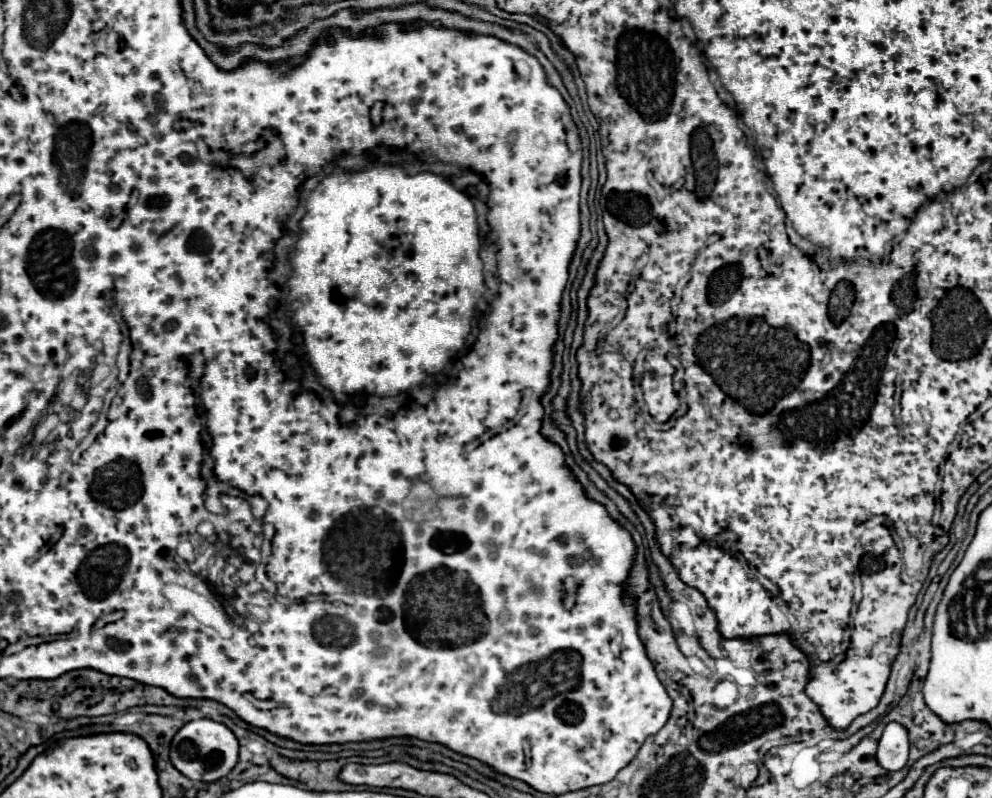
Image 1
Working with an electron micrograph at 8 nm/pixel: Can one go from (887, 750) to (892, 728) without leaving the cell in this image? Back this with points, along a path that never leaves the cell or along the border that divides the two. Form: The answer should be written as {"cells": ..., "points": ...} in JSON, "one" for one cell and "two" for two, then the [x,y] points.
{"cells":"one","points":[[892,739]]}

